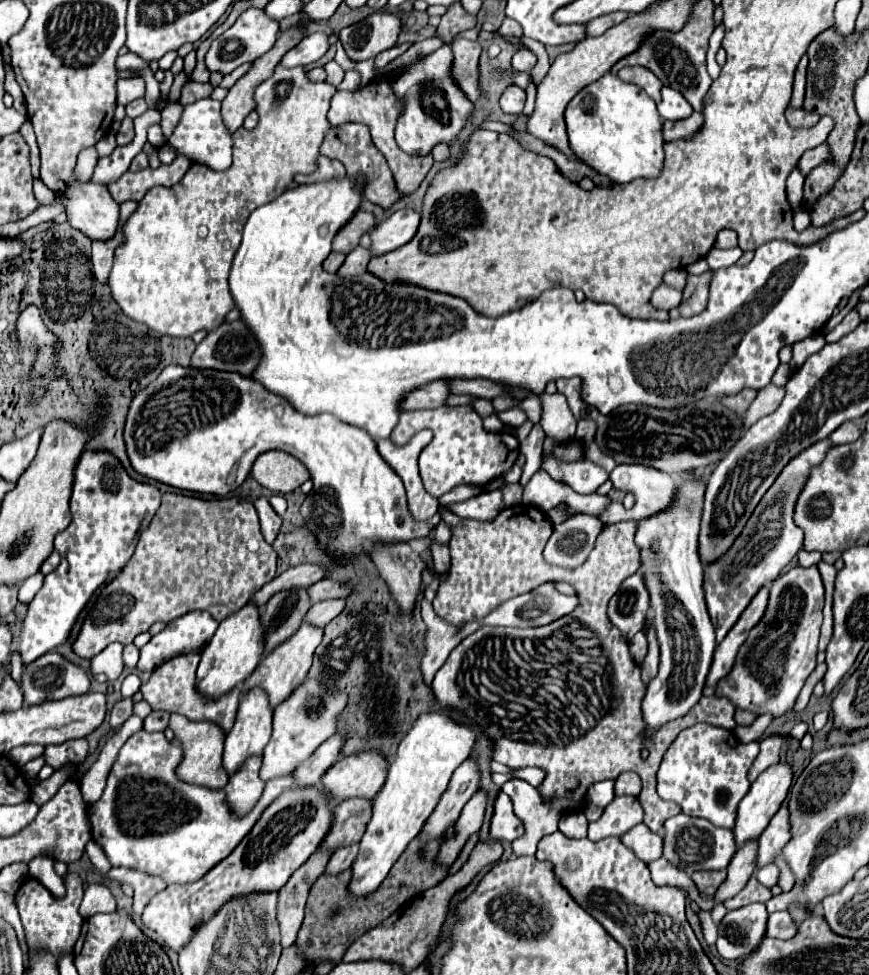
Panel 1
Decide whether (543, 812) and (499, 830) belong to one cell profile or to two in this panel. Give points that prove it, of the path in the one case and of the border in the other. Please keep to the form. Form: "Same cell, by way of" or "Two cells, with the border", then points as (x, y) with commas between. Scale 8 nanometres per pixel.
Two cells, with the border (503, 791), (511, 799), (515, 817), (520, 819), (524, 827), (524, 835), (521, 835), (512, 842)

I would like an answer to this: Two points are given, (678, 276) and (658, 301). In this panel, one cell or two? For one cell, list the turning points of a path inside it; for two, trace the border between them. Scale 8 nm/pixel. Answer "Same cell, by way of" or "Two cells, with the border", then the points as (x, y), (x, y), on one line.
Two cells, with the border (662, 283), (666, 283), (667, 285), (669, 285), (669, 287), (673, 287), (673, 289), (678, 289), (679, 291), (682, 291)

